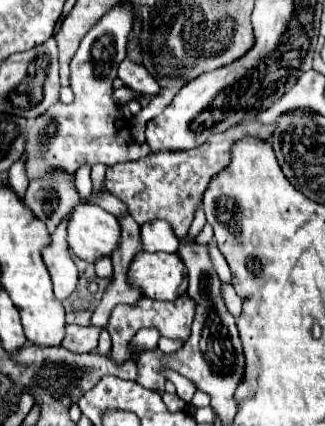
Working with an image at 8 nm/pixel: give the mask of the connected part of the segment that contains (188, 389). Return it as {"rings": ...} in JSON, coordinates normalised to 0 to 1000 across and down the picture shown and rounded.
{"rings":[[[498,866],[498,880],[505,880],[511,890],[523,890],[523,894],[529,894],[535,904],[542,904],[542,918],[548,918],[548,932],[554,932],[554,937],[566,937],[572,946],[585,946],[591,927],[597,927],[597,918],[603,918],[597,899],[591,899],[591,894],[578,894],[572,885],[560,885],[554,876],[529,871],[529,866]]]}

